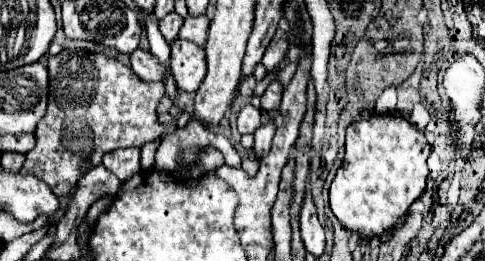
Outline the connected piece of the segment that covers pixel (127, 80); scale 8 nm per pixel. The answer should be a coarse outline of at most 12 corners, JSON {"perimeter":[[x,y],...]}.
{"perimeter":[[83,48],[47,56],[21,168],[55,196],[165,134],[161,82]]}

